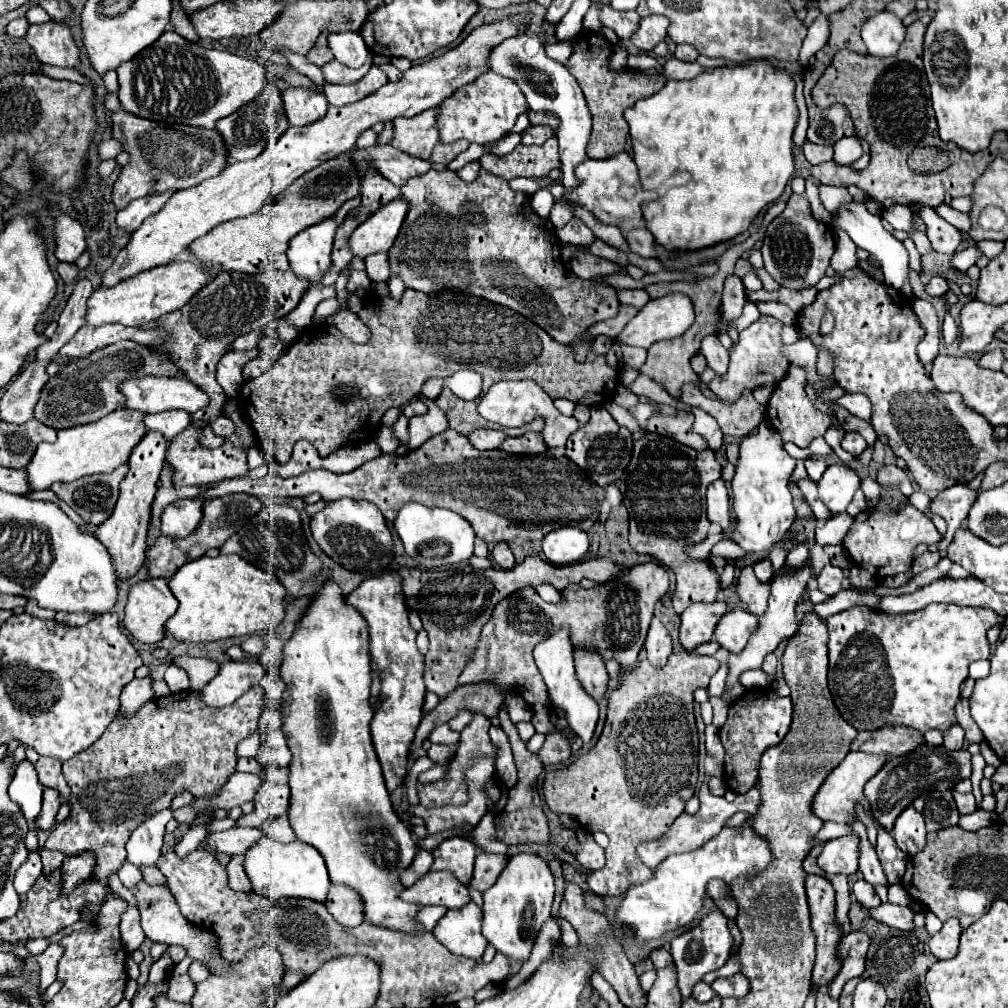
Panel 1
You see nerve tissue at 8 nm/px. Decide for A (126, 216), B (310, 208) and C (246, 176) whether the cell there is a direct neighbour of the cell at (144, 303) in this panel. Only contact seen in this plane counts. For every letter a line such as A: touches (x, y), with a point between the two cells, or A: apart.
A: apart
B: touches (203, 265)
C: touches (138, 273)

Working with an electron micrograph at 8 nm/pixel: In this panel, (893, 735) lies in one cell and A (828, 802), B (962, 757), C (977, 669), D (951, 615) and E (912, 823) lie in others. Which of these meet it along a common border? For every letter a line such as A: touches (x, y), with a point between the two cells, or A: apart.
A: touches (873, 753)
B: touches (905, 753)
C: apart
D: touches (901, 725)
E: apart

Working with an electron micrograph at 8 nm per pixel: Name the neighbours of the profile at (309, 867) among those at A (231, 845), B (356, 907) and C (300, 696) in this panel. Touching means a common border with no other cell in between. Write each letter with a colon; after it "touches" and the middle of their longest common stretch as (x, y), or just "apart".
A: touches (253, 843)
B: touches (327, 893)
C: touches (321, 857)

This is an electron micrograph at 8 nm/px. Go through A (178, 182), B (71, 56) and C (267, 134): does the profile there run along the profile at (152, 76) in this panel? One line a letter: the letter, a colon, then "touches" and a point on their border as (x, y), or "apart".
A: touches (143, 117)
B: apart
C: touches (242, 106)

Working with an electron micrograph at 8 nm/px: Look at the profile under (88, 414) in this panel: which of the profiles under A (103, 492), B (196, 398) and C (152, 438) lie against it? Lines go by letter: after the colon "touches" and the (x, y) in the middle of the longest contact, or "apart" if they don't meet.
A: apart
B: touches (140, 376)
C: apart

